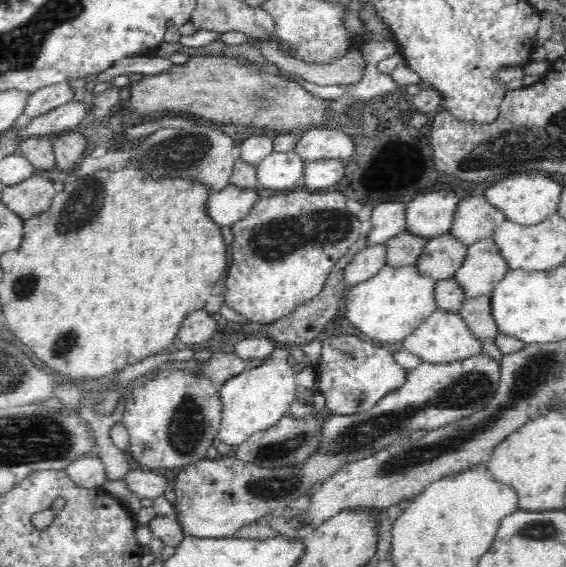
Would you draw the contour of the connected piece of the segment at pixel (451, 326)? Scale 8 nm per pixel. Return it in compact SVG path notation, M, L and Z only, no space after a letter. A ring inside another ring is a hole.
M437 309L432 316L425 319L409 336L398 343L398 348L406 349L407 352L418 356L422 362L447 363L481 353L483 340L475 338L467 328L464 318L459 312Z

